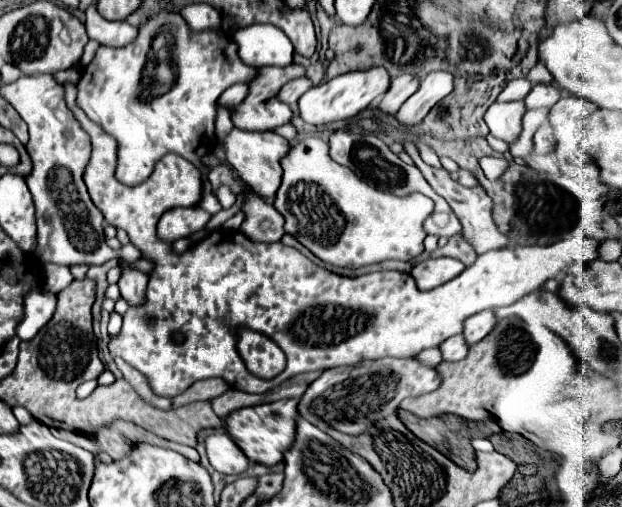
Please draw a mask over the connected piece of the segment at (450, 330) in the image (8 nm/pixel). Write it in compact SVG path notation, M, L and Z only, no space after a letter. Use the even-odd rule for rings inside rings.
M65 82L65 100L69 110L75 114L81 128L91 136L93 152L91 162L85 168L85 184L91 194L93 204L103 212L105 220L115 228L123 228L131 244L135 244L145 258L155 262L153 272L149 274L149 284L145 292L145 304L131 306L123 316L123 328L117 336L111 336L109 352L113 358L123 358L135 370L139 370L147 380L151 390L157 396L177 396L185 392L193 382L219 376L231 388L263 394L265 390L273 390L275 386L283 384L285 380L313 370L327 370L337 366L355 366L363 360L377 360L377 358L415 358L419 352L427 348L437 348L449 336L463 332L463 320L481 312L493 310L499 306L509 306L517 302L521 296L531 294L543 286L545 280L557 278L561 270L569 264L579 262L587 264L597 258L597 240L587 236L575 238L573 242L557 242L551 246L509 246L501 250L491 250L477 256L475 264L465 268L457 278L449 280L447 284L433 288L429 292L421 292L415 286L411 274L405 272L371 272L363 276L339 276L325 268L313 264L307 256L299 250L289 248L281 242L275 244L255 244L238 230L213 230L207 238L185 250L183 254L173 254L171 244L157 240L155 226L163 212L175 206L195 206L201 200L201 172L177 154L163 156L153 174L147 182L139 186L125 186L117 182L115 168L117 168L117 142L105 134L97 124L93 124L85 112L75 104L77 88L71 82ZM249 328L255 332L265 334L271 338L287 356L287 368L273 380L261 380L253 376L239 352L237 340L239 330ZM173 334L181 334L183 342L175 342Z

